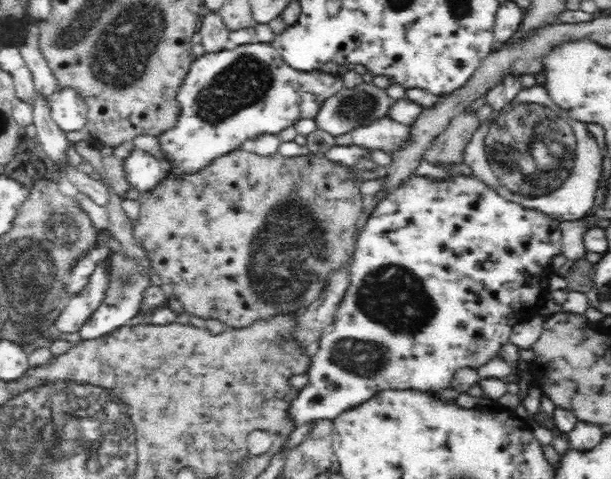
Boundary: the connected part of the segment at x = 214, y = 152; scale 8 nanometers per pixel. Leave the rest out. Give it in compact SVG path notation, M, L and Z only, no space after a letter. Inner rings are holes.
M254 42L231 46L215 53L204 53L191 60L186 76L179 83L175 101L175 123L161 130L155 137L160 161L166 162L165 179L182 181L194 174L200 174L217 158L240 150L246 140L257 140L266 134L280 134L288 127L294 127L303 118L316 118L323 102L331 95L343 90L340 76L323 73L320 70L300 72L290 68L278 51L269 42Z

